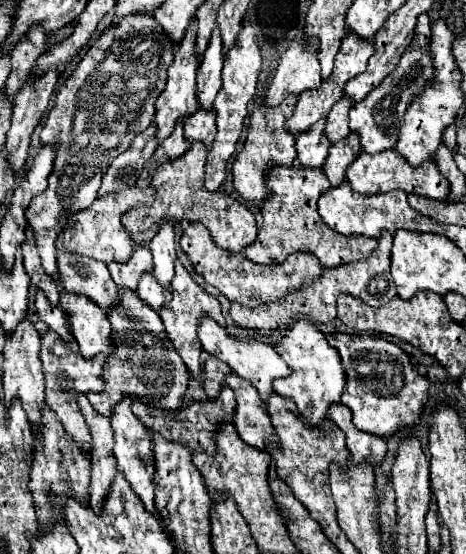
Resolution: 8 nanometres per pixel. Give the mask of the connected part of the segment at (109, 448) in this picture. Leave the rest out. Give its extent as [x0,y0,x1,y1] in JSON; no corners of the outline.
[77,396,117,506]

